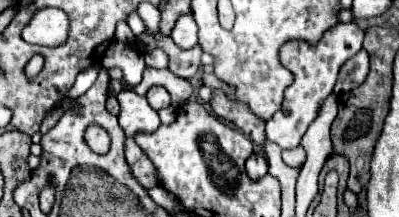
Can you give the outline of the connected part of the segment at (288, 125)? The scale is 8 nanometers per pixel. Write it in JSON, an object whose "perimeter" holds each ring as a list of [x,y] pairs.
{"perimeter":[[[340,22],[330,30],[326,30],[316,44],[310,44],[306,40],[292,40],[280,48],[280,62],[294,74],[294,84],[284,90],[282,108],[266,122],[268,140],[276,142],[282,150],[292,150],[300,144],[304,132],[316,118],[322,100],[328,94],[332,94],[340,66],[362,50],[362,40],[364,40],[364,30],[360,30],[356,22],[348,24]]]}

